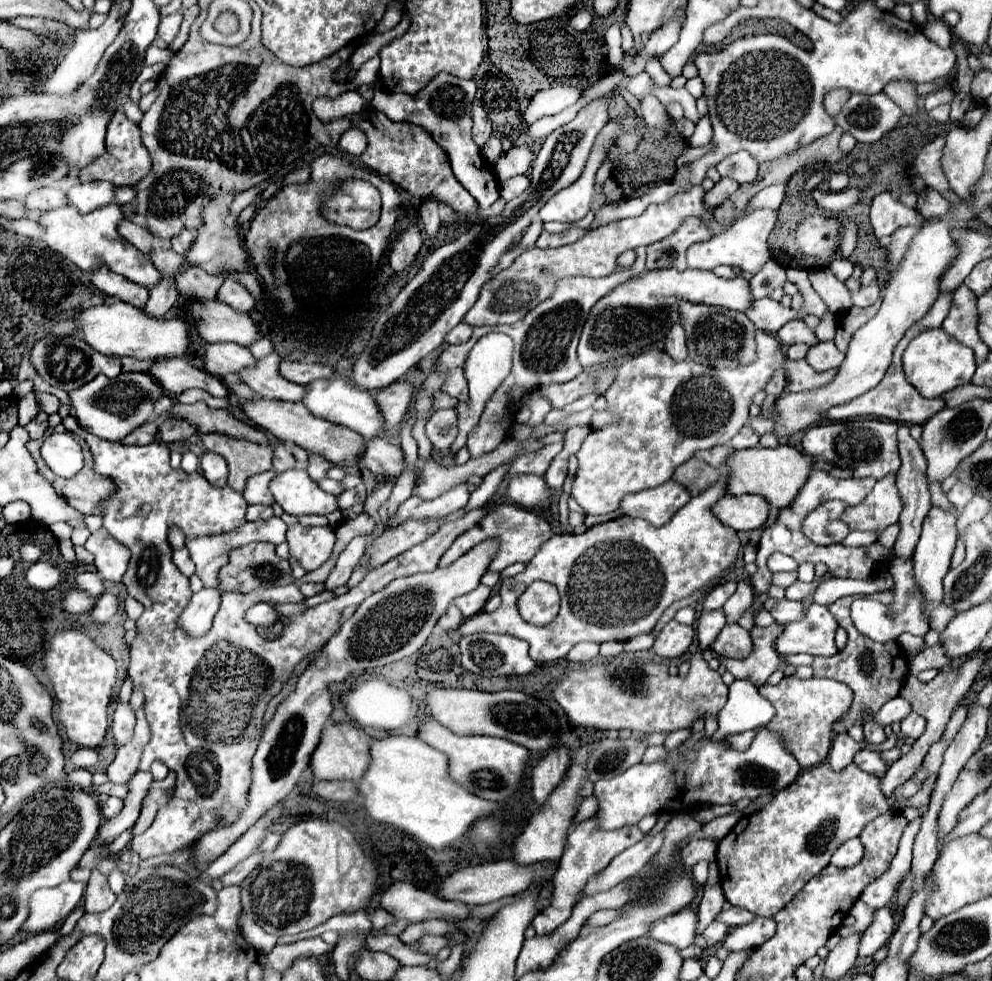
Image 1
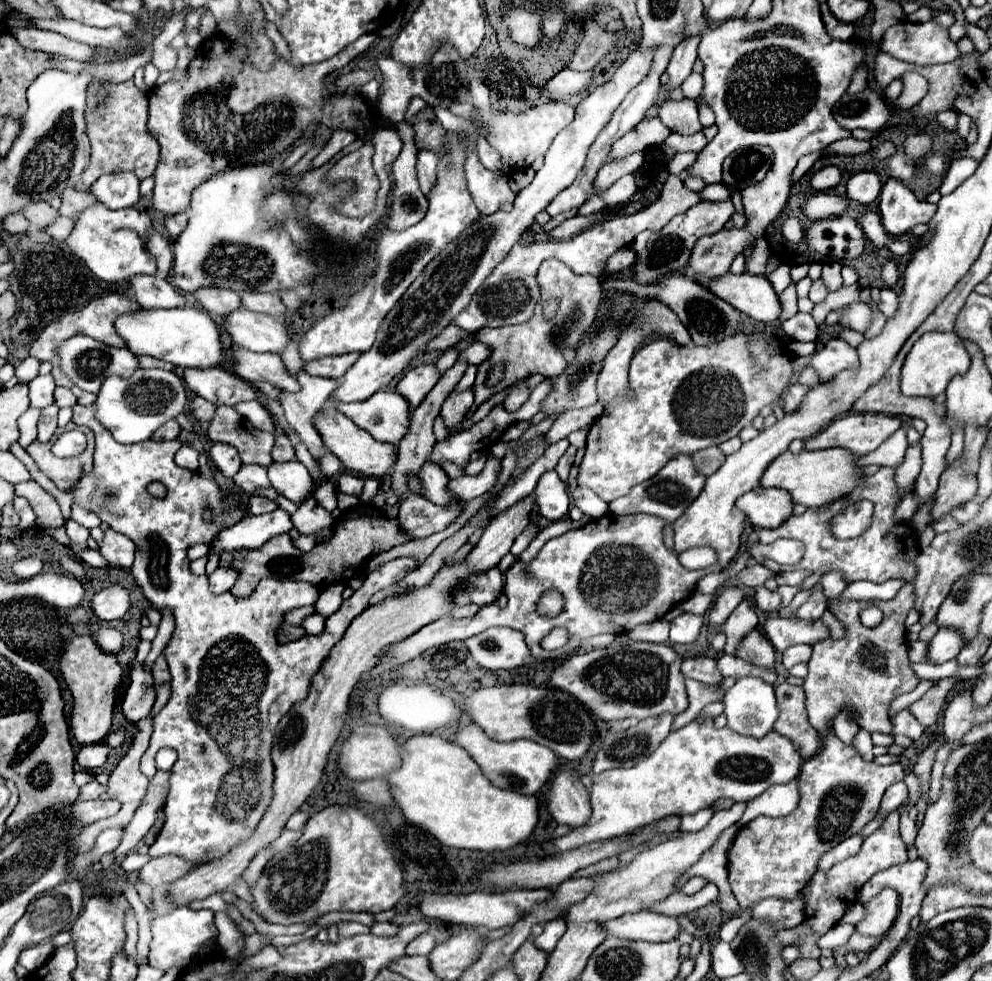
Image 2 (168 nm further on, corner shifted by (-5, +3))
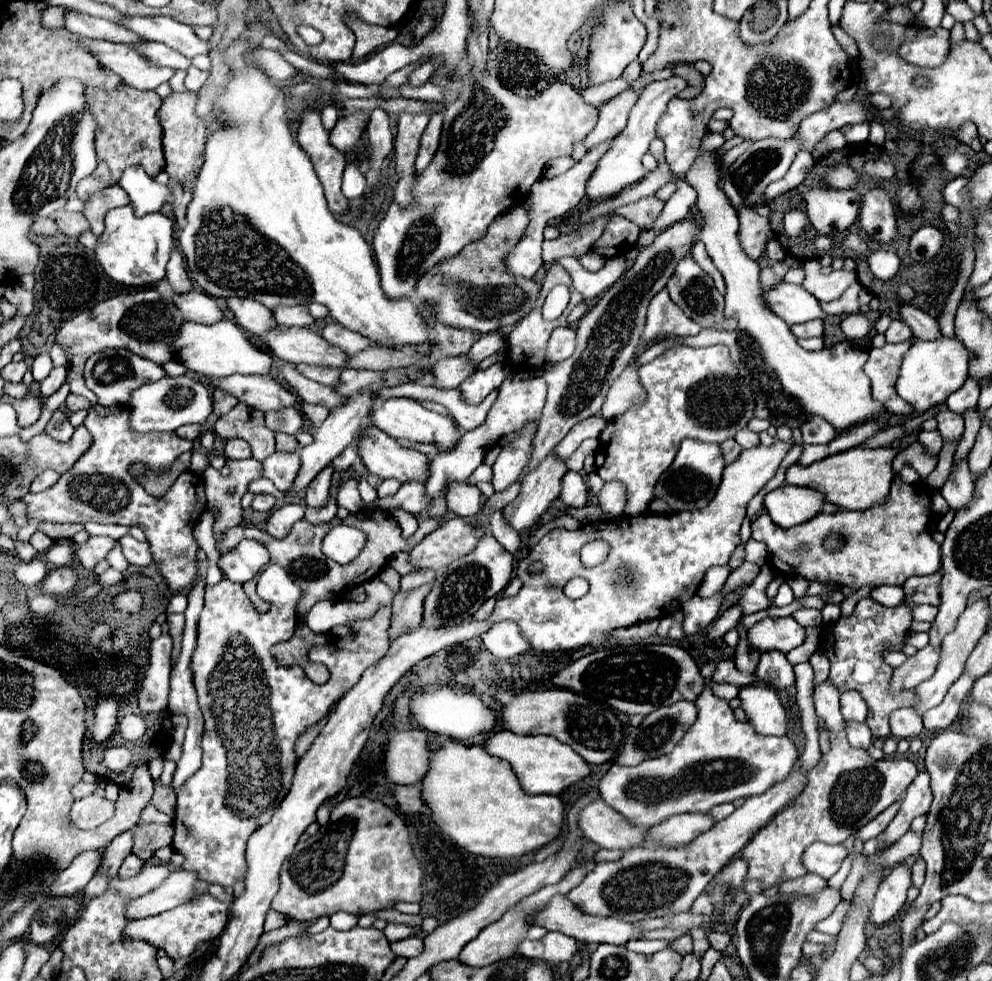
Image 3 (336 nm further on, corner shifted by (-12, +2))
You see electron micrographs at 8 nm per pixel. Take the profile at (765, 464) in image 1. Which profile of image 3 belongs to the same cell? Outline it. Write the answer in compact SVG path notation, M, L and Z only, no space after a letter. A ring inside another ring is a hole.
M858 445L844 453L816 461L814 465L808 465L808 467L792 465L786 471L786 483L824 491L826 501L842 509L870 509L874 505L882 505L890 495L890 485L896 479L892 461L898 455L898 451L900 451L898 447L868 449L868 447Z

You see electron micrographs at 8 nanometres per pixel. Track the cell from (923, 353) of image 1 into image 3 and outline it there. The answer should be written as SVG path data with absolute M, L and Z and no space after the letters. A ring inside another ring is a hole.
M938 339L938 341L916 341L906 351L900 375L896 381L896 393L914 407L916 413L924 413L930 407L944 403L950 393L958 391L968 377L968 349L958 339Z

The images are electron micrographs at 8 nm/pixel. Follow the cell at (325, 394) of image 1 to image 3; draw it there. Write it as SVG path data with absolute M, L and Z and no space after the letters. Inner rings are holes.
M404 397L388 399L388 401L384 401L384 405L374 407L372 421L378 429L382 429L384 433L388 433L394 439L408 439L414 443L432 443L432 445L436 445L438 451L450 451L452 447L456 447L456 443L462 437L458 425L448 415L434 413L434 411L422 407L420 401L404 399Z

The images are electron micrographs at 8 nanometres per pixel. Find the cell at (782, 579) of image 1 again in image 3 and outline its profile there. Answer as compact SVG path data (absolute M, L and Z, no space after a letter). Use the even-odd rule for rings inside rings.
M744 561L736 571L730 573L728 581L724 583L724 593L730 593L730 591L734 591L740 585L748 585L758 575L758 571L760 571L758 565L750 563L750 561Z

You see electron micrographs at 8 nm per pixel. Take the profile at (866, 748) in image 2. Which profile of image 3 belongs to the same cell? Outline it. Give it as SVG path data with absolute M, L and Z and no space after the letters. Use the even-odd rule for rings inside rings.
M846 721L846 739L856 749L868 749L872 745L872 733L868 731L866 723L858 721Z

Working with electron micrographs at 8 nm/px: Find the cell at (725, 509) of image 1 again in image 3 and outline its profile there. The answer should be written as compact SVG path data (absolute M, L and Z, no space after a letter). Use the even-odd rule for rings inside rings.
M782 485L770 491L764 499L768 515L776 525L784 529L816 517L822 511L824 503L824 493L796 485Z

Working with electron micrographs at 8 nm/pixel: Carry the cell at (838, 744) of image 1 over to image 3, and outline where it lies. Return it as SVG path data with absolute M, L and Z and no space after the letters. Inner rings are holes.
M846 691L840 695L840 709L846 721L866 721L868 707L858 691Z

